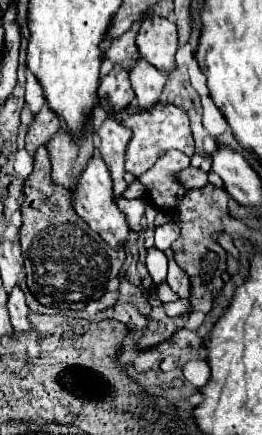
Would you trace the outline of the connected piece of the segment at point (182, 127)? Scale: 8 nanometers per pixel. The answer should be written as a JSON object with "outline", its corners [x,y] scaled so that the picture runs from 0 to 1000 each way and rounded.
{"outline":[[[603,234],[565,253],[473,262],[466,290],[504,299],[504,322],[489,326],[489,340],[481,340],[481,395],[511,400],[519,409],[534,400],[550,400],[557,391],[573,391],[573,382],[603,368],[603,354],[618,345],[687,345],[710,359],[740,354],[740,317],[725,303],[718,262],[664,239],[611,239]]]}

